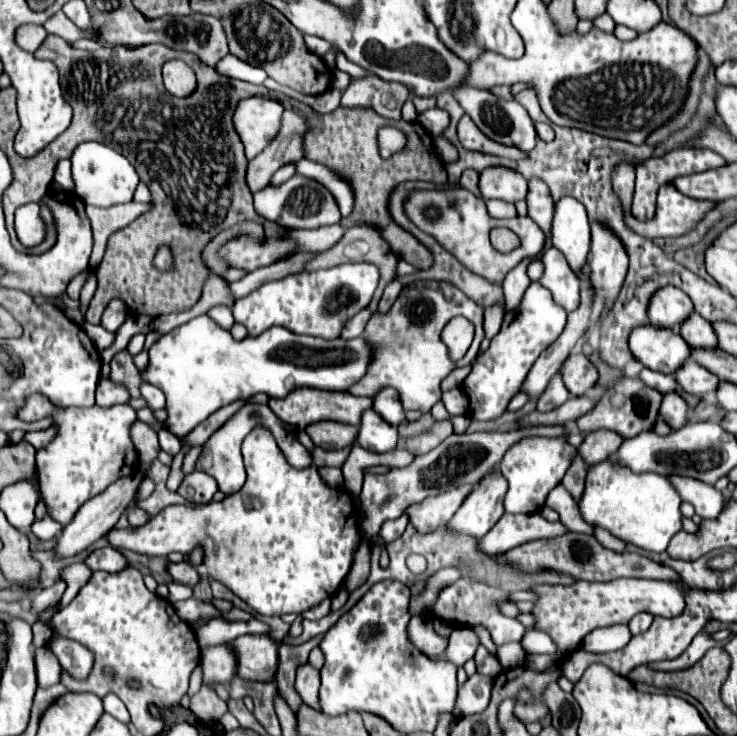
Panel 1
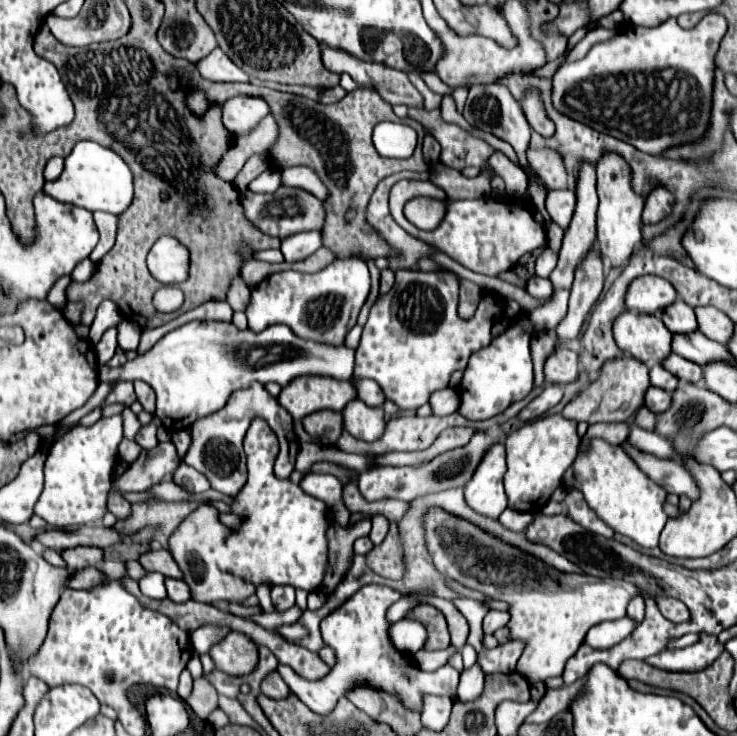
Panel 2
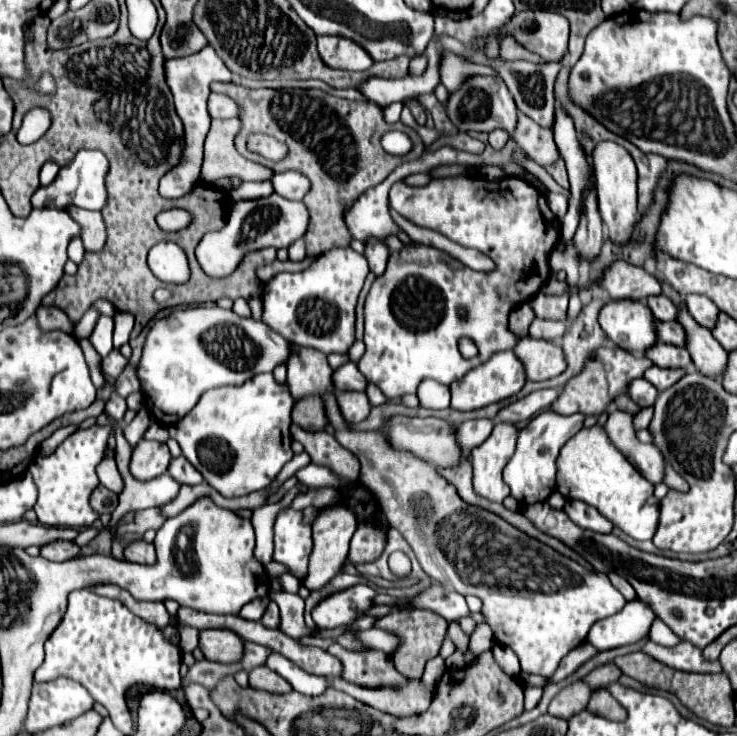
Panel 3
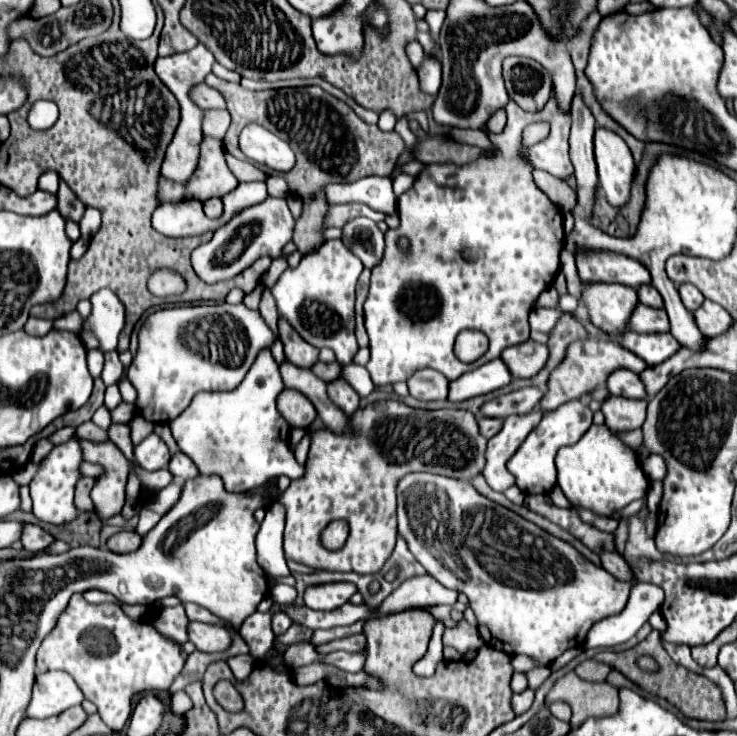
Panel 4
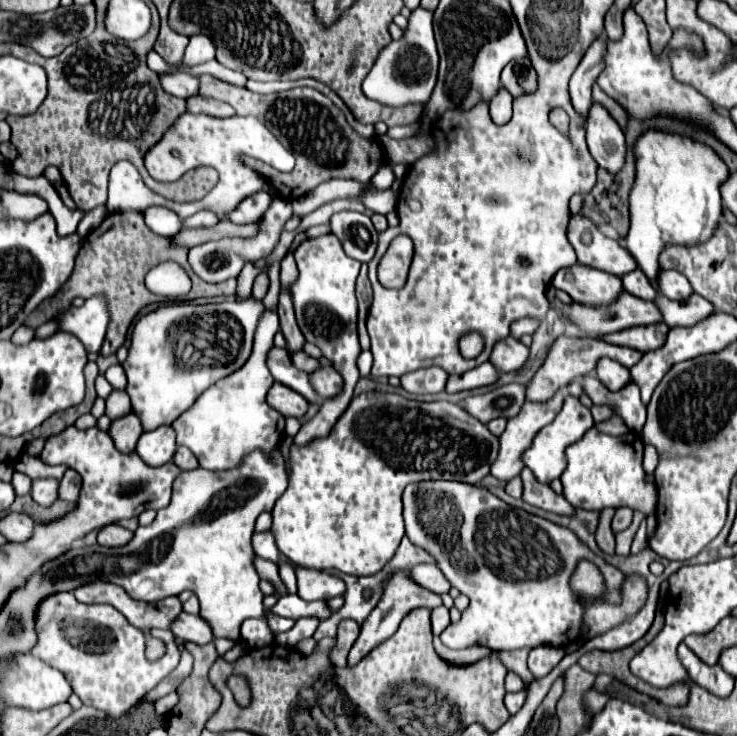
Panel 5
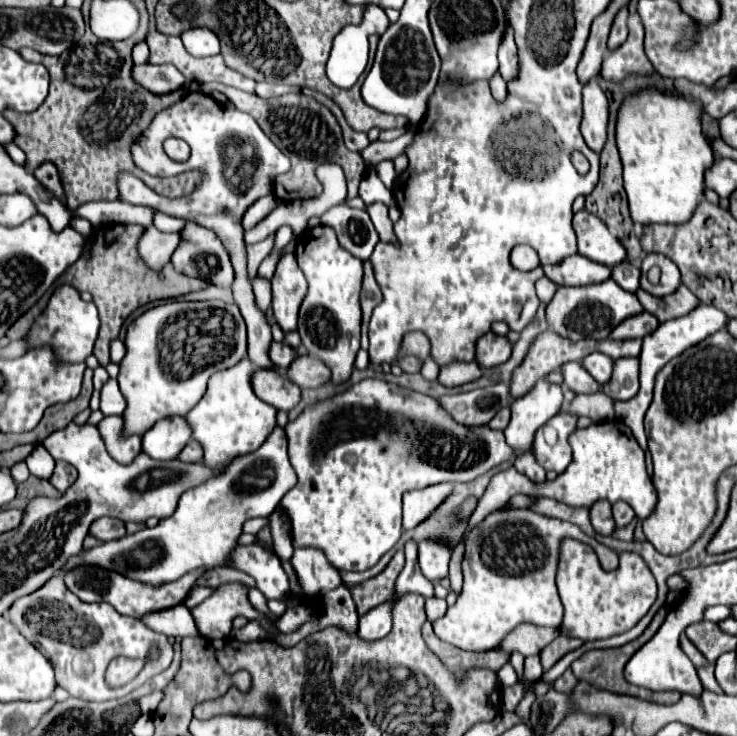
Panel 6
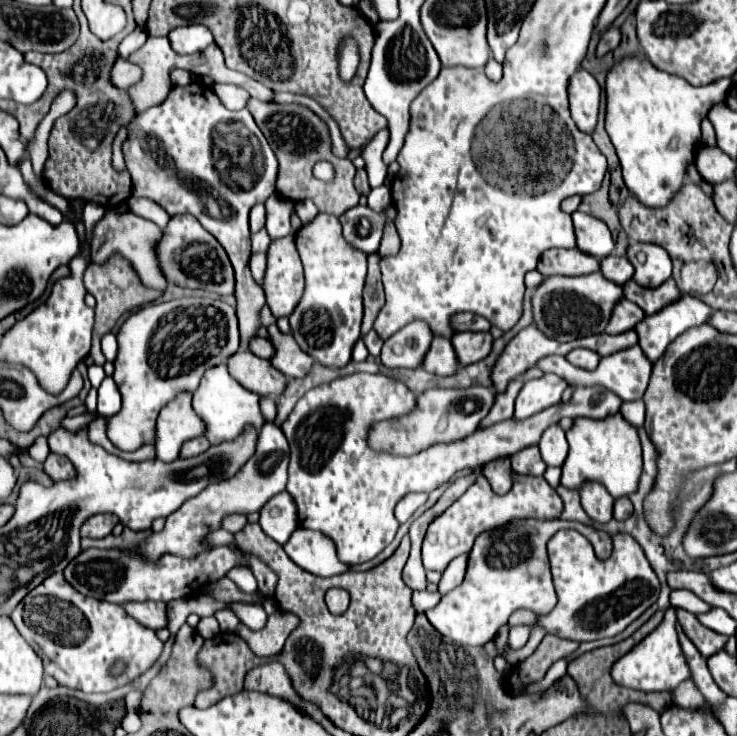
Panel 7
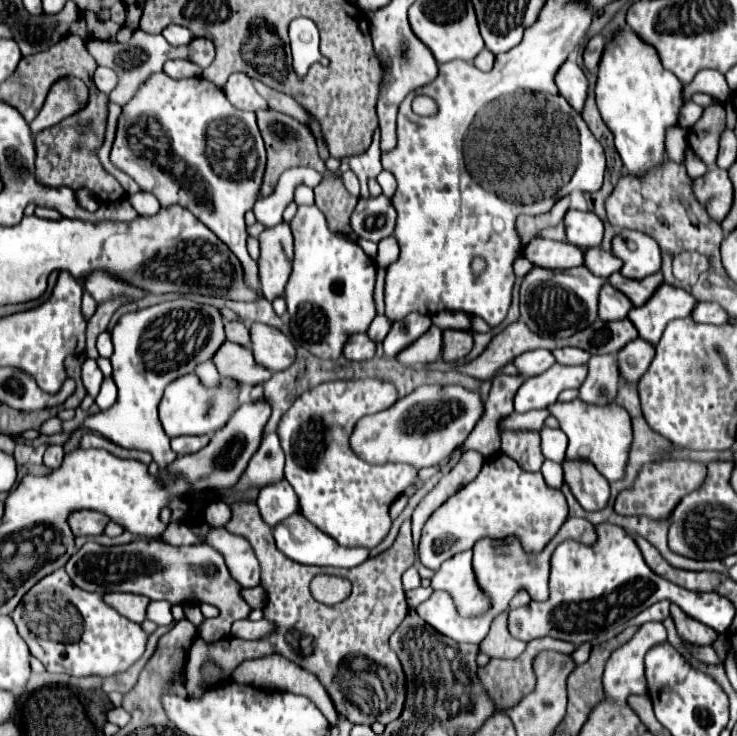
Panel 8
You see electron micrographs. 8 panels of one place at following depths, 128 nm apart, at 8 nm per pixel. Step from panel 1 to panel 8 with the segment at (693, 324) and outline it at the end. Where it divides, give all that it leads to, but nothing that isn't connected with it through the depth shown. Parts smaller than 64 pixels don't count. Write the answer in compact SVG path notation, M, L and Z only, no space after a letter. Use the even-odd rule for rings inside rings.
M586 248L584 250L584 266L602 278L608 278L612 272L620 270L620 260L612 252L606 252L602 248Z

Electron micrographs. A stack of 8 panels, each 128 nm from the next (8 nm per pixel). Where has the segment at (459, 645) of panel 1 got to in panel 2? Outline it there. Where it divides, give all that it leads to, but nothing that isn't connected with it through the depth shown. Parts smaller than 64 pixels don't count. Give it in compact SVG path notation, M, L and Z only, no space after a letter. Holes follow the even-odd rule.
M452 646L446 648L446 650L436 650L436 652L424 652L424 650L420 650L420 652L414 654L414 658L416 658L416 664L418 664L420 670L432 672L432 670L444 666L446 660L448 660L448 656L454 654L454 652L456 652L456 650L454 650Z

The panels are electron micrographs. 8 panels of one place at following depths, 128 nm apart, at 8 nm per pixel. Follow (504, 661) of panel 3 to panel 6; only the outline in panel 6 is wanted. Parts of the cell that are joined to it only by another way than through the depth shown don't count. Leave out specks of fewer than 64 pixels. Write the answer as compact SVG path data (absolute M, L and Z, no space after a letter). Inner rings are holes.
M528 656L524 660L524 676L534 682L538 678L542 678L542 666L540 666L540 658L538 656Z

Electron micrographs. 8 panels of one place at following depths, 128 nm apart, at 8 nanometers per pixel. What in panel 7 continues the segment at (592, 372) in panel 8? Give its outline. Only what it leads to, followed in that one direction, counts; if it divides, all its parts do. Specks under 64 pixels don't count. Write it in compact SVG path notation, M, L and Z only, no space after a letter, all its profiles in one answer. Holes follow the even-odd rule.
M352 374L336 378L328 384L308 390L286 422L280 426L290 444L288 486L298 506L298 524L318 530L334 540L338 556L346 564L362 564L382 552L398 530L394 506L410 492L430 492L444 482L450 482L456 472L466 468L482 468L496 458L512 456L514 452L538 444L542 432L560 418L606 418L620 410L620 396L612 390L596 386L576 386L570 402L554 404L526 420L502 420L484 430L476 430L466 440L428 448L416 456L392 456L372 452L366 444L368 428L374 422L390 420L408 414L416 404L416 394L382 374Z

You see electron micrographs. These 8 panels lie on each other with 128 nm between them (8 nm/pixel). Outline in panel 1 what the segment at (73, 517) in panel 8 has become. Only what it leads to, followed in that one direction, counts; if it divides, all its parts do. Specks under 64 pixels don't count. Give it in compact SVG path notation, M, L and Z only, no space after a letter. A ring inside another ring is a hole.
M168 562L166 572L180 584L196 586L200 582L200 574L188 562Z

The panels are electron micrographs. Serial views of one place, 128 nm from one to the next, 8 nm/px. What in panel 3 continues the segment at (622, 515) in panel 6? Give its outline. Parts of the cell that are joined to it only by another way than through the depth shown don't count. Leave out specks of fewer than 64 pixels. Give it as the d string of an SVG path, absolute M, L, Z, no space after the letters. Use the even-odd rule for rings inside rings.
M568 500L564 506L564 512L568 512L568 516L572 518L574 524L578 524L580 528L592 530L592 532L600 532L600 534L608 534L612 532L610 520L600 516L600 512L580 500Z

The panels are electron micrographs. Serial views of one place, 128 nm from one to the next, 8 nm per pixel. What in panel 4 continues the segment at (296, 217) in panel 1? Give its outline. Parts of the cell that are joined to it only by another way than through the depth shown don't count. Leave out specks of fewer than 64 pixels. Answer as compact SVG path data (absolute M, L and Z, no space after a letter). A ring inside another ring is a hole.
M266 198L262 204L246 208L244 212L234 216L232 222L216 230L210 242L200 244L192 252L192 266L196 274L208 284L230 280L262 256L278 258L282 254L282 248L292 240L294 224L296 222L284 198Z

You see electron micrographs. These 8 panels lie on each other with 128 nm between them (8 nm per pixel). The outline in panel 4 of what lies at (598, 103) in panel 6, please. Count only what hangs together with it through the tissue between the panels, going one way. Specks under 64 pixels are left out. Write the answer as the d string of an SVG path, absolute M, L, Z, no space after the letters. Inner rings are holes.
M596 126L594 156L598 164L600 186L612 206L622 206L630 198L634 176L634 158L626 142L612 130Z

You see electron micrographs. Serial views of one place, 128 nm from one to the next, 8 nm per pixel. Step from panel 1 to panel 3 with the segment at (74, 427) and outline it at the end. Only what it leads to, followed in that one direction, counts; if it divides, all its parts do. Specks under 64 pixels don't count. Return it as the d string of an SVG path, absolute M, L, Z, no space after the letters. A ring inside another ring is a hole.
M92 426L88 430L76 430L70 434L50 456L44 460L34 460L30 472L38 490L38 500L34 512L44 526L60 528L84 528L90 526L98 514L92 512L88 504L90 492L98 486L96 466L104 458L104 446L108 442L108 428Z

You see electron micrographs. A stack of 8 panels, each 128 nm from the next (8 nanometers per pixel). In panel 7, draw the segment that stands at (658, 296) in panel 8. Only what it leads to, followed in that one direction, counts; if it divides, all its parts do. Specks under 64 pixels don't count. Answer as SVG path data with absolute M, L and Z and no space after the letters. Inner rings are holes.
M682 294L674 304L668 304L664 310L644 316L640 324L636 324L634 330L640 338L640 348L650 362L656 362L662 356L664 348L668 348L668 344L680 336L680 332L708 322L710 314L712 308L706 306L700 298Z

